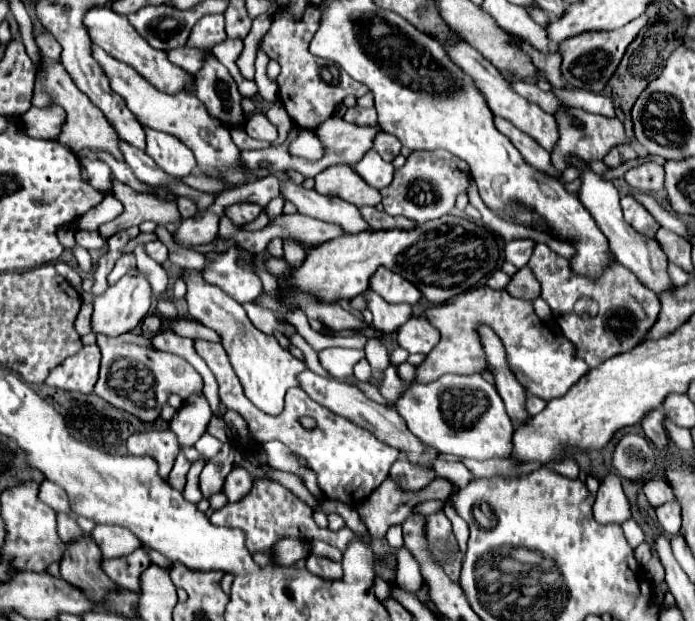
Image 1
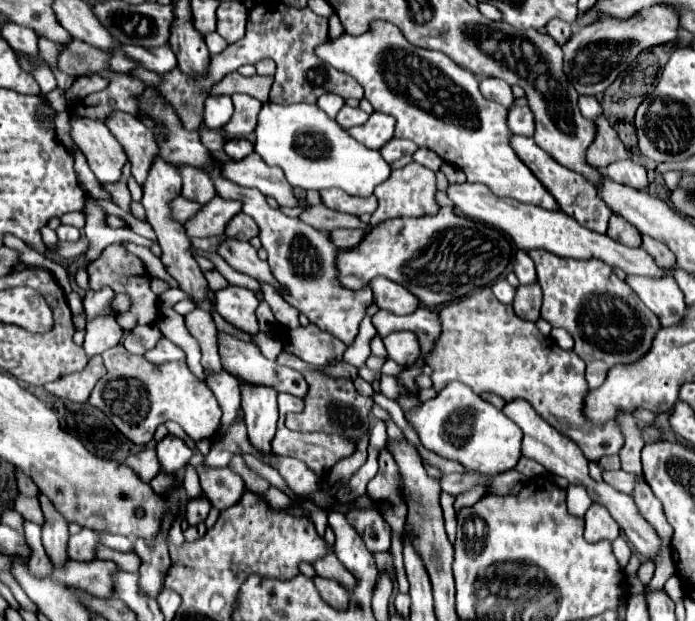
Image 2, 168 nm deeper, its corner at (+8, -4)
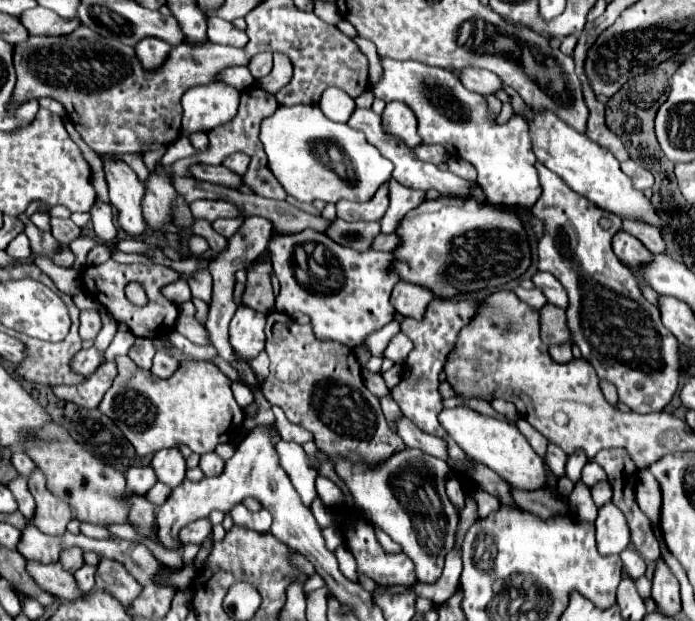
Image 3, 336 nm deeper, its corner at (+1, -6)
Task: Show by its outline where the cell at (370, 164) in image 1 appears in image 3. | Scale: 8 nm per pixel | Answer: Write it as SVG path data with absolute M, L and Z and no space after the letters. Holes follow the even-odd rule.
M293 105L293 107L279 107L273 115L263 119L261 123L261 143L265 147L265 153L269 157L269 169L277 177L277 181L283 185L283 189L293 195L299 201L311 203L313 199L331 201L337 203L339 199L347 197L373 197L375 191L391 179L393 163L385 159L375 145L371 145L361 131L355 131L347 123L335 123L327 119L317 105ZM319 143L325 143L325 149L319 149ZM335 143L337 155L329 155L327 147Z

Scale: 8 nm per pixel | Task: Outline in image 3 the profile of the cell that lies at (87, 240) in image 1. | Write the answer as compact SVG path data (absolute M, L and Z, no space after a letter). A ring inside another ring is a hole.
M51 219L51 233L59 243L73 243L81 235L81 227L77 227L71 219Z

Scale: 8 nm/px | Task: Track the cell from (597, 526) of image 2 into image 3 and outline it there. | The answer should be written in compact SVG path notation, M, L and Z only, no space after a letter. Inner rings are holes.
M613 501L599 507L597 527L597 549L601 555L621 553L629 545L629 527L625 515L615 507Z

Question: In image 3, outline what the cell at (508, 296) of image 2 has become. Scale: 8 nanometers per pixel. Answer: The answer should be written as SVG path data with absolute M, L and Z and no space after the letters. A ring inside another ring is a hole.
M515 287L515 295L519 295L519 299L523 299L525 303L529 303L535 309L541 309L547 299L539 289L523 289L523 287Z

